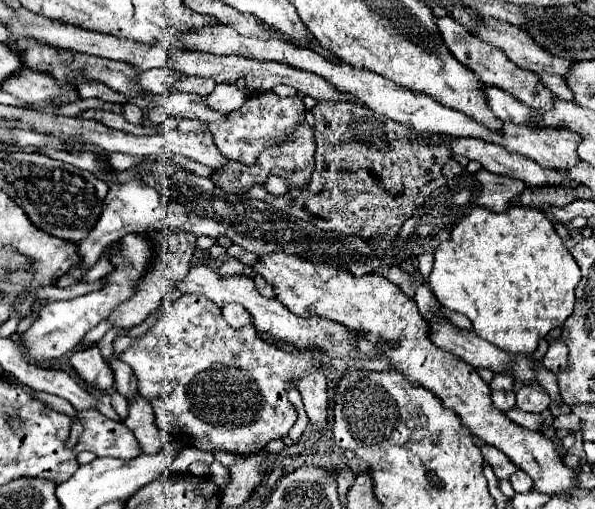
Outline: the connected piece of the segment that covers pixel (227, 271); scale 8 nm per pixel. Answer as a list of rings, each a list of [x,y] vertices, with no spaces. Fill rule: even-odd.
[[[225,257],[227,261],[223,261],[223,265],[219,267],[219,275],[229,277],[229,275],[249,275],[249,267],[243,265],[237,257]]]

